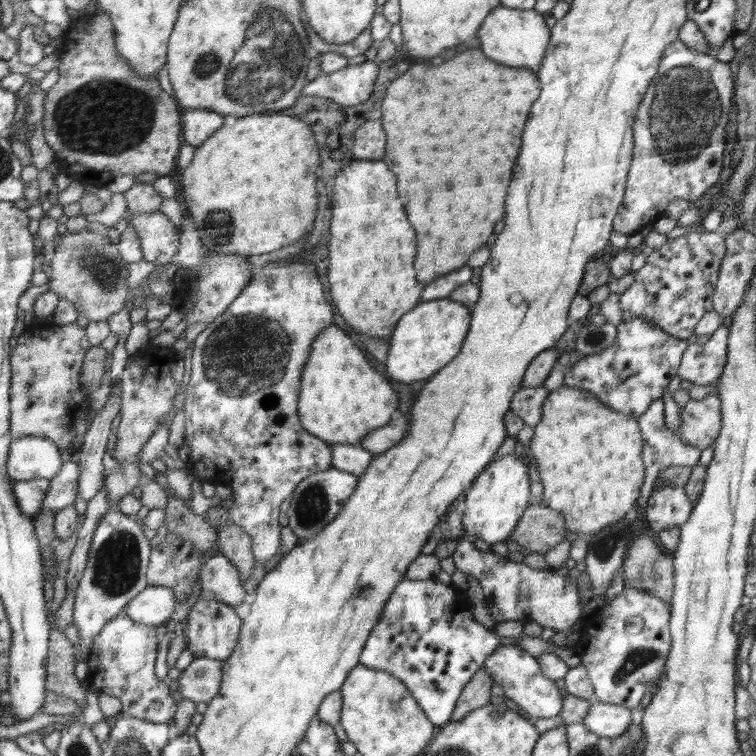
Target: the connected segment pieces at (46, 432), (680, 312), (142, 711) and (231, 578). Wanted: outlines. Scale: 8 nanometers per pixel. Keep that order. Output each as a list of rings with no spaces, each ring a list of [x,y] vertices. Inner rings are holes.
[[[70,323],[62,326],[55,326],[54,328],[48,328],[44,330],[44,332],[36,332],[36,334],[32,334],[31,331],[24,331],[24,333],[18,338],[18,344],[13,349],[13,400],[12,400],[12,408],[13,408],[13,416],[12,416],[12,432],[13,437],[16,439],[21,439],[24,437],[48,437],[52,440],[56,441],[58,446],[61,446],[62,450],[69,450],[70,442],[80,434],[85,434],[90,430],[90,422],[86,420],[87,412],[89,410],[94,410],[94,406],[90,405],[91,392],[83,389],[84,383],[82,382],[82,369],[84,368],[84,360],[85,354],[92,348],[92,343],[89,341],[88,336],[85,334],[85,328],[80,327],[78,323]]]
[[[702,226],[692,229],[687,234],[670,239],[666,244],[655,248],[646,257],[643,268],[636,272],[636,280],[620,295],[620,308],[632,312],[641,319],[653,319],[659,329],[668,334],[687,340],[695,332],[700,318],[713,309],[713,292],[717,284],[718,270],[725,257],[725,237],[720,232],[706,231]]]
[[[124,612],[118,614],[102,628],[98,637],[94,637],[87,658],[88,681],[98,694],[118,698],[121,712],[148,722],[167,723],[177,711],[175,698],[170,694],[168,684],[156,680],[154,662],[156,662],[156,628],[144,623],[136,623]]]
[[[214,550],[214,555],[201,565],[199,572],[201,588],[215,592],[220,600],[230,606],[238,606],[246,601],[248,591],[242,588],[238,569],[222,553]]]

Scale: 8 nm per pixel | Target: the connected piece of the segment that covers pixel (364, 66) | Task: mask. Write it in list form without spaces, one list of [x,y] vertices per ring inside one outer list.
[[[366,60],[358,65],[346,65],[330,74],[319,74],[310,84],[304,85],[301,90],[303,100],[312,100],[315,97],[326,97],[334,100],[337,106],[356,106],[370,98],[376,82],[378,64]]]

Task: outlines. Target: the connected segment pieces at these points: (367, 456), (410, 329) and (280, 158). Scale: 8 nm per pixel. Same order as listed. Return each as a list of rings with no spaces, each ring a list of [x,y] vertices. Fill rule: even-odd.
[[[330,444],[333,453],[333,468],[348,471],[358,477],[369,468],[375,453],[362,448],[360,444]]]
[[[449,297],[424,301],[409,311],[410,314],[405,314],[400,320],[402,326],[394,330],[386,364],[388,374],[402,382],[430,378],[446,366],[460,352],[470,326],[470,312],[466,305]]]
[[[270,112],[267,114],[258,113],[255,115],[243,116],[236,120],[234,125],[223,125],[222,130],[218,130],[218,134],[214,134],[214,138],[210,138],[210,142],[206,142],[204,146],[195,148],[192,162],[182,170],[182,190],[184,191],[185,213],[191,218],[194,226],[199,231],[201,243],[210,251],[218,251],[221,253],[234,253],[244,256],[252,256],[255,254],[266,254],[278,248],[284,248],[298,238],[302,238],[314,224],[316,218],[316,210],[318,210],[318,192],[316,192],[316,168],[320,166],[320,158],[318,158],[318,144],[314,140],[312,130],[304,124],[304,121],[292,118],[294,114],[286,116],[286,112]]]

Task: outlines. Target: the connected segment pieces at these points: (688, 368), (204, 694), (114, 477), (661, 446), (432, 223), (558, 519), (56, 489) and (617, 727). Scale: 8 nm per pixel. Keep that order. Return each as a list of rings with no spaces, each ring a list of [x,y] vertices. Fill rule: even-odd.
[[[724,325],[704,344],[693,343],[686,349],[678,376],[694,385],[706,386],[719,380],[728,360],[728,327]]]
[[[196,658],[179,678],[182,699],[208,704],[220,693],[224,681],[223,662],[212,658]]]
[[[138,463],[120,464],[115,470],[108,472],[105,486],[108,488],[110,508],[114,508],[125,494],[131,494],[132,489],[138,486],[141,474]]]
[[[655,400],[650,404],[648,410],[637,419],[642,429],[642,438],[644,439],[644,463],[646,465],[646,480],[641,486],[640,497],[637,498],[635,508],[638,508],[639,514],[646,508],[648,499],[653,493],[653,486],[656,486],[655,480],[659,474],[669,466],[691,466],[698,464],[701,450],[695,446],[684,444],[670,429],[665,425],[664,401]]]
[[[468,50],[468,52],[462,52],[442,64],[432,64],[432,62],[414,64],[408,72],[398,76],[388,86],[388,92],[380,106],[382,108],[382,126],[386,126],[386,134],[390,134],[390,150],[386,150],[384,162],[390,162],[390,166],[394,166],[394,172],[398,174],[398,190],[402,190],[402,200],[406,198],[406,210],[410,210],[410,222],[414,222],[414,226],[418,226],[418,278],[422,278],[422,282],[432,282],[438,276],[464,266],[468,262],[470,254],[476,252],[494,234],[494,224],[496,224],[496,220],[502,220],[502,214],[504,214],[504,198],[506,198],[506,190],[508,190],[508,184],[512,178],[514,162],[518,158],[520,136],[524,130],[524,122],[528,120],[528,110],[540,94],[540,81],[536,73],[530,69],[500,66],[490,60],[480,50]]]
[[[532,503],[522,513],[517,528],[510,533],[513,540],[532,553],[546,553],[566,538],[565,517],[544,504]]]
[[[74,454],[74,459],[68,461],[63,466],[63,471],[51,479],[52,488],[49,490],[43,510],[51,510],[57,514],[63,508],[73,504],[74,499],[77,497],[77,482],[79,476],[76,454]]]
[[[595,698],[590,701],[588,712],[581,721],[594,734],[612,739],[619,737],[633,720],[630,708],[618,704],[603,703]]]

